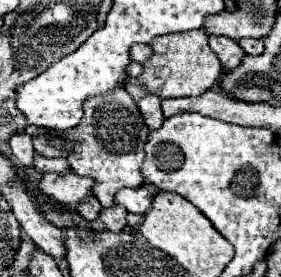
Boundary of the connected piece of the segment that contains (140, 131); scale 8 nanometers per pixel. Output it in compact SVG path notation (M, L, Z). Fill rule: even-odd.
M125 86L115 88L111 96L91 96L91 100L83 102L83 120L69 130L51 130L41 128L37 134L33 134L33 148L37 156L45 158L65 158L69 160L69 168L75 174L91 176L95 180L93 194L101 202L101 206L109 208L115 202L115 192L119 188L139 188L143 186L143 174L141 164L145 160L143 146L147 142L149 128L133 102L133 98L127 94ZM49 136L65 138L67 146L55 146L51 144Z

